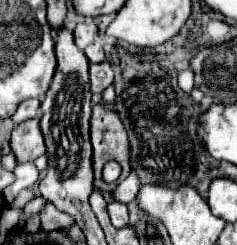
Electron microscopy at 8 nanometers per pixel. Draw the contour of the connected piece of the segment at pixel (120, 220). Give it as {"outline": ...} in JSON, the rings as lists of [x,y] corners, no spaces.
{"outline":[[[110,202],[108,204],[108,214],[110,214],[110,220],[116,228],[126,228],[130,226],[130,218],[128,218],[128,210],[126,210],[126,204],[122,202]]]}

